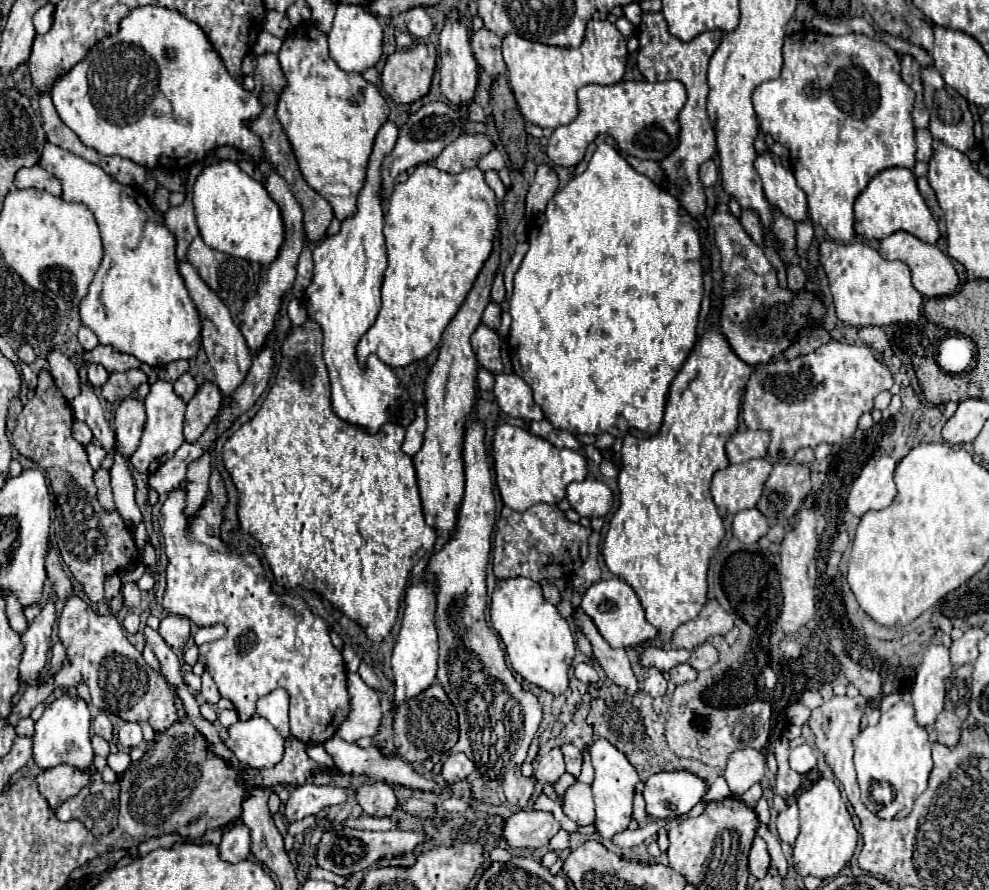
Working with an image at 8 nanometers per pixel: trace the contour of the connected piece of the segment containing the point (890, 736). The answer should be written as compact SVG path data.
M900 700L880 716L876 726L864 728L854 738L854 766L864 806L880 818L906 818L914 800L924 792L932 770L928 732L916 724L912 704Z

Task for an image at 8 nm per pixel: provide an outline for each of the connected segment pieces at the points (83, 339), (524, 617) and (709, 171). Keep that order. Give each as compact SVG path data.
M80 326L80 330L78 330L78 340L80 340L80 344L82 344L86 350L92 350L92 348L98 346L96 334L94 334L90 328L86 328L86 326Z
M522 576L498 580L498 586L492 592L490 620L506 644L506 654L512 668L522 680L536 684L552 694L566 692L568 668L576 650L574 636L566 618L562 618L556 606L542 596L538 582Z
M710 158L700 166L700 182L704 186L714 186L716 180L718 180L718 168L716 168L716 162Z

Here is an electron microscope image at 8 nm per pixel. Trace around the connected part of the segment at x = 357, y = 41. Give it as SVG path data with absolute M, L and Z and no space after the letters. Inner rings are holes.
M338 4L332 30L328 32L328 48L332 60L344 72L364 72L376 66L382 58L382 26L378 20L368 14L362 6L356 4Z

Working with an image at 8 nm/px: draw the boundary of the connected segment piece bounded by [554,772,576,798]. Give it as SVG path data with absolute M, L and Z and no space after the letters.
M565 772L559 780L554 783L555 791L559 798L562 798L569 787L576 782L576 778L570 773Z

